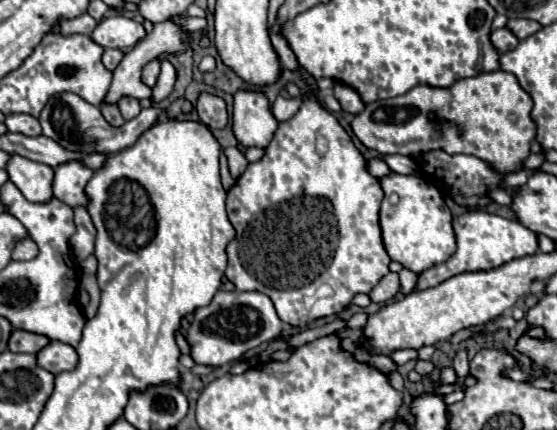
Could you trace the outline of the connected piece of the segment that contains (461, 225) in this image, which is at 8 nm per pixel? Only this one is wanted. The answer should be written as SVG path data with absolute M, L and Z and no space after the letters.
M466 210L456 222L454 222L454 234L456 234L456 244L458 250L454 256L448 258L448 264L444 266L432 266L432 270L426 270L424 274L418 276L418 290L434 288L442 284L444 280L462 274L462 272L486 272L500 268L502 264L510 262L512 258L524 258L524 256L534 256L538 248L538 234L528 230L524 224L518 220L508 220L496 214L490 214L486 210Z

